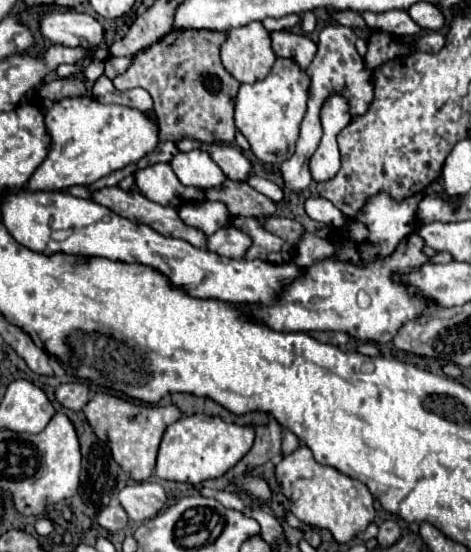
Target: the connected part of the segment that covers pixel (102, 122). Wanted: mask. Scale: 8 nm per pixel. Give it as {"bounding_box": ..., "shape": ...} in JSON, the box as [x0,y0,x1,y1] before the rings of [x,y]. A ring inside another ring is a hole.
{"bounding_box":[24,95,158,191],"shape":[[[90,95],[76,99],[62,99],[54,103],[54,107],[44,115],[44,123],[50,135],[48,155],[34,171],[34,175],[28,179],[24,187],[28,191],[64,191],[72,185],[90,185],[118,169],[124,169],[130,163],[140,161],[158,143],[158,127],[142,111],[122,105],[102,105]]]}

